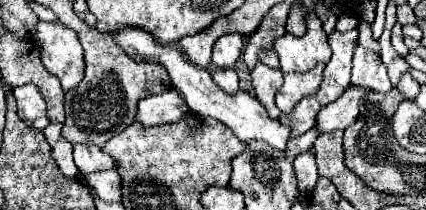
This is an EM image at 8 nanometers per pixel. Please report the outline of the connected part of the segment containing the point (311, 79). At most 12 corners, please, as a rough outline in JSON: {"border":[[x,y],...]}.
{"border":[[325,64],[305,74],[285,74],[275,98],[291,112],[319,90]]}

